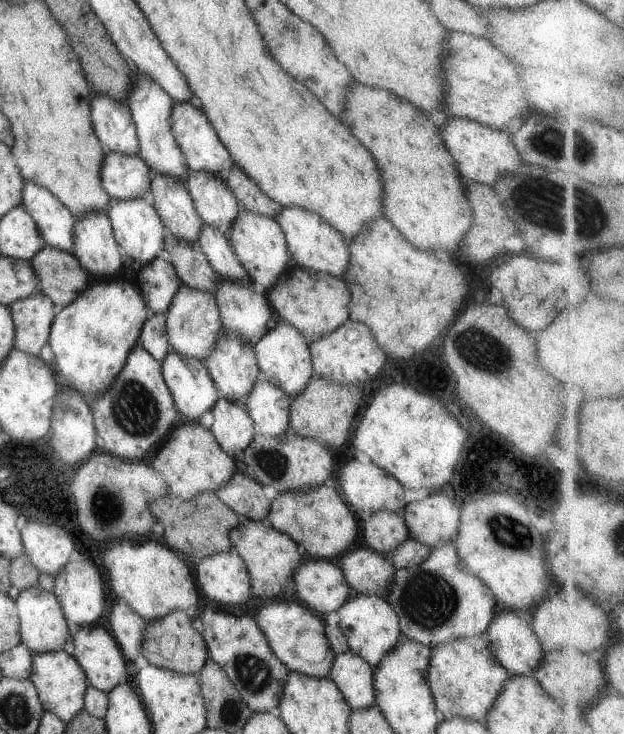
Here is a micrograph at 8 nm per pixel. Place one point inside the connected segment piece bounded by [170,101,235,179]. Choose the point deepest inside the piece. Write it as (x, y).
(204, 152)

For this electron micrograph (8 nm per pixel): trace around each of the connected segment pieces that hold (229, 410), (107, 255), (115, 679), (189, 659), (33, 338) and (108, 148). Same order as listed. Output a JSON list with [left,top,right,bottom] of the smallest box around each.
[[210,396,256,457],[72,212,122,280],[67,626,127,693],[142,610,210,675],[9,292,57,356],[90,95,140,155]]

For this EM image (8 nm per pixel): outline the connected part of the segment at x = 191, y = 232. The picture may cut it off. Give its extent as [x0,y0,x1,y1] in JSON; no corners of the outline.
[149,173,203,244]

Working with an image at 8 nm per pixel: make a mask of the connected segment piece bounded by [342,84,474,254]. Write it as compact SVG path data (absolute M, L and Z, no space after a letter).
M356 84L350 90L346 100L346 112L342 114L342 122L350 128L350 132L370 150L374 156L382 178L384 178L384 208L388 219L404 236L406 240L426 252L448 252L454 254L466 232L474 224L472 208L464 194L464 180L461 178L454 157L448 152L439 128L434 125L430 116L418 112L408 100L402 100L390 92L368 88Z

